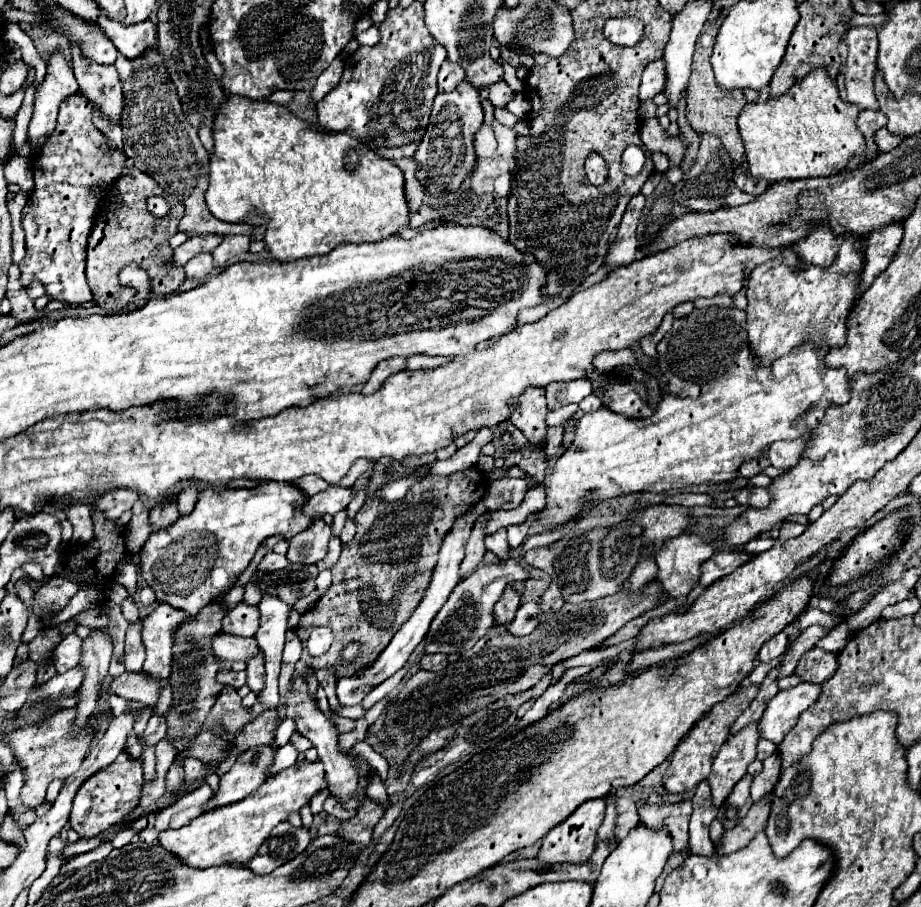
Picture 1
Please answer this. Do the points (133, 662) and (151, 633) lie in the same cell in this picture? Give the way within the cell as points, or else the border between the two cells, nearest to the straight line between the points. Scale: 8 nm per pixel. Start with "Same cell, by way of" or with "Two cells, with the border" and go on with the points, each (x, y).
Two cells, with the border (142, 672), (143, 665), (146, 659), (144, 643), (141, 639), (143, 621)

